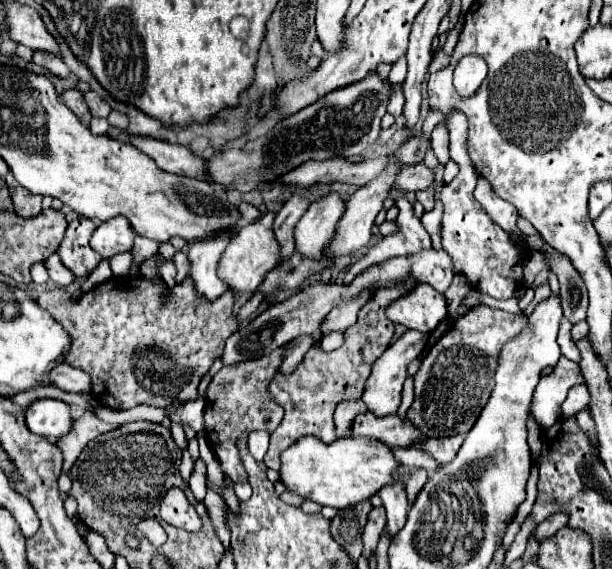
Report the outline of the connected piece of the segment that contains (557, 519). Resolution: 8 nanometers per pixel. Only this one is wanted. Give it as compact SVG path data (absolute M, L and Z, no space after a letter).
M554 514L554 516L550 516L546 522L542 522L542 524L538 524L538 528L536 528L536 542L540 542L540 540L546 540L548 536L554 536L560 528L564 528L566 526L566 522L568 522L568 516L566 514Z

